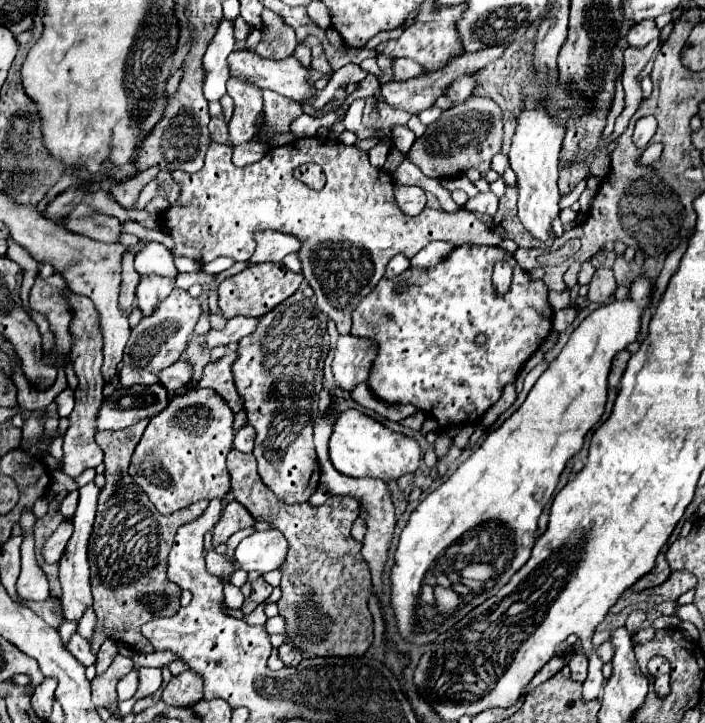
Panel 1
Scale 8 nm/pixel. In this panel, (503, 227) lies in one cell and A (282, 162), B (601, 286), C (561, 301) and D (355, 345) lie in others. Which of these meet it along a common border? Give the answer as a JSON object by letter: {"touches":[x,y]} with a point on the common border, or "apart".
{"A":{"touches":[497,232]},"B":"apart","C":"apart","D":"apart"}

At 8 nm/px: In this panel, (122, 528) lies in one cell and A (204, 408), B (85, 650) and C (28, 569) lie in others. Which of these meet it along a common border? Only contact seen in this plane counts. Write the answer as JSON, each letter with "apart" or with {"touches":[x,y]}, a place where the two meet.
{"A":{"touches":[143,489]},"B":{"touches":[91,648]},"C":"apart"}

